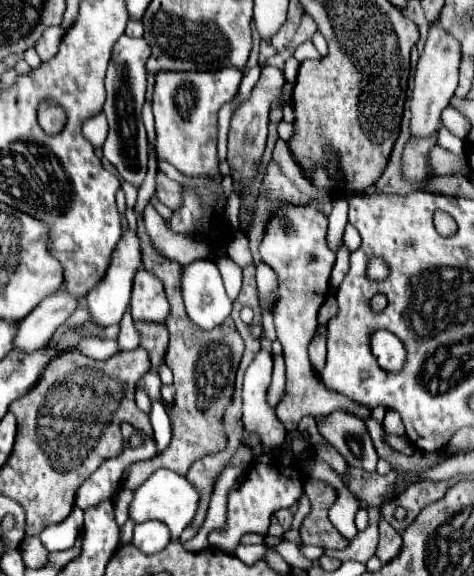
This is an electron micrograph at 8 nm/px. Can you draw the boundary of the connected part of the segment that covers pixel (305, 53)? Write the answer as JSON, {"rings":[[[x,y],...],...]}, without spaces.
{"rings":[[[307,39],[305,43],[301,43],[299,45],[299,49],[295,49],[295,59],[301,63],[301,61],[305,61],[305,59],[321,59],[321,55],[319,55],[319,51],[315,49],[315,45],[313,45],[313,41],[311,39]]]}

